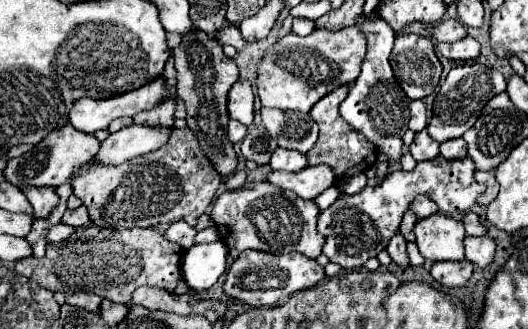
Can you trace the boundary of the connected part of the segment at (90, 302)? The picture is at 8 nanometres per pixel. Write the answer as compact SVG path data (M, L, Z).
M84 292L66 294L66 304L78 306L78 308L90 310L90 312L100 312L100 302L102 302L102 298L96 294L84 294Z

